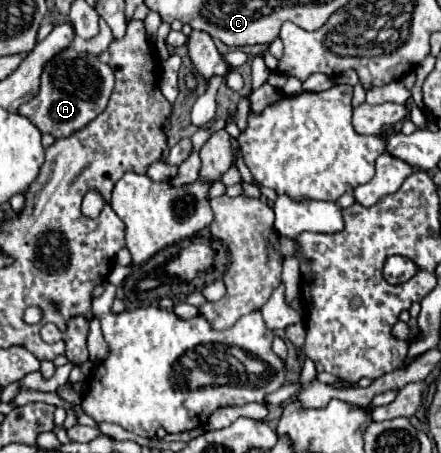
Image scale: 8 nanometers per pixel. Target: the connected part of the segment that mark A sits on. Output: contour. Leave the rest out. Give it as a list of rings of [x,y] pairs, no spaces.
[[[66,48],[44,66],[40,92],[28,104],[22,104],[18,112],[26,116],[40,132],[52,134],[54,138],[66,138],[86,128],[106,108],[112,86],[114,72],[108,64],[88,52]]]

